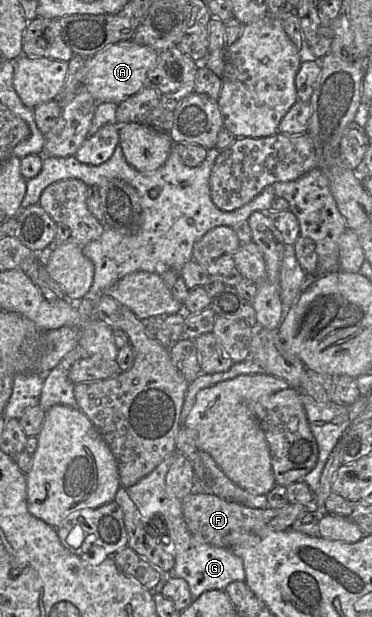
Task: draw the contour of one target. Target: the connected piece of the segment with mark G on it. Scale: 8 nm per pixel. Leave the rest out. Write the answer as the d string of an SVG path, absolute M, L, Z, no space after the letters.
M178 450L170 453L150 474L143 477L136 484L127 489L128 494L136 505L141 519L145 524L152 524L149 532L165 543L172 541L174 544L175 566L172 570L172 576L183 578L189 584L193 601L197 600L204 592L210 590L224 590L234 581L245 581L245 569L241 557L233 553L230 549L212 546L200 537L194 535L188 528L183 515L183 500L176 498L166 489L166 475L176 459Z

